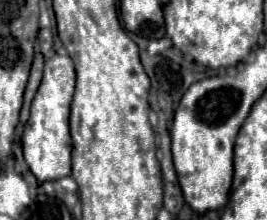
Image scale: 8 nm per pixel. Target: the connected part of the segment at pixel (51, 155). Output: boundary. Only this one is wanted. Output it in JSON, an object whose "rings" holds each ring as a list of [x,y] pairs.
{"rings":[[[53,55],[45,61],[43,81],[33,99],[30,117],[23,128],[23,155],[31,173],[39,181],[61,179],[71,173],[71,135],[69,105],[75,89],[75,69],[69,55]]]}

